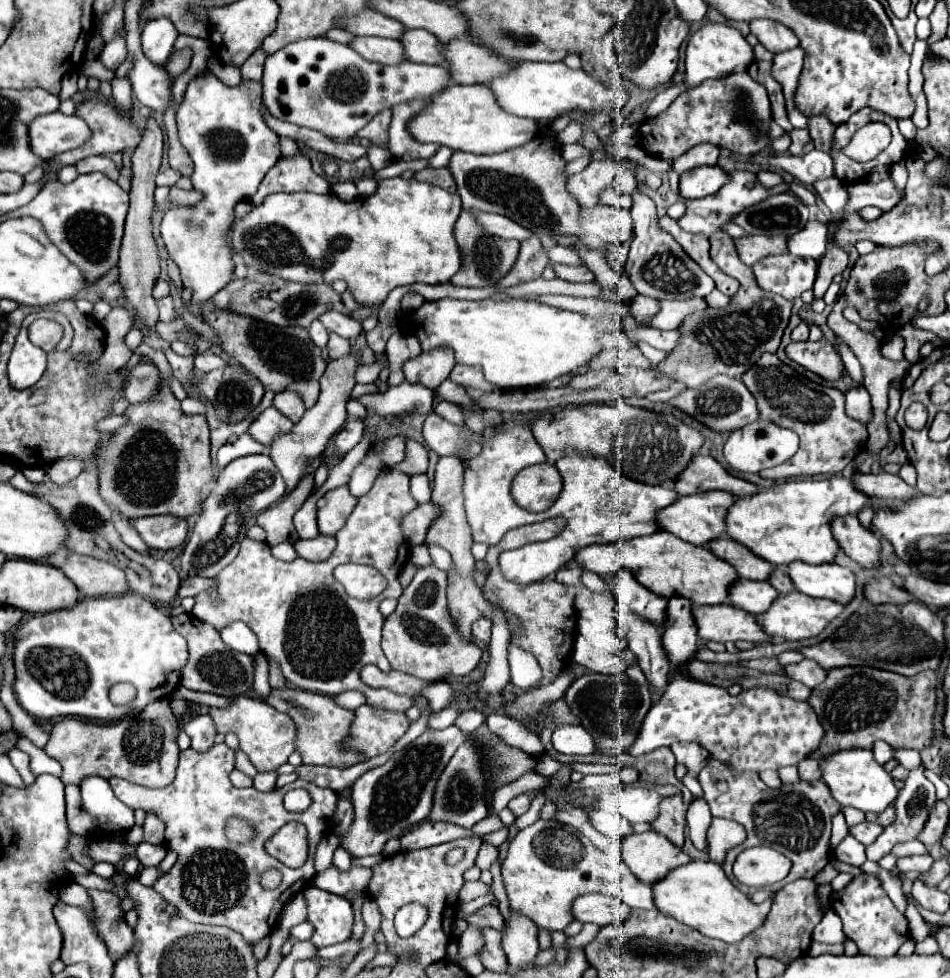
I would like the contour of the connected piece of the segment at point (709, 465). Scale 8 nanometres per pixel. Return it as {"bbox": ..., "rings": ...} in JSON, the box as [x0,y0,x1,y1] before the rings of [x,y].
{"bbox":[675,455,757,497],"rings":[[[705,455],[693,457],[693,461],[689,463],[689,469],[681,473],[681,481],[677,481],[675,485],[675,491],[679,493],[679,497],[693,495],[699,491],[713,491],[713,489],[733,493],[735,497],[757,493],[755,483],[749,483],[741,477],[731,475],[713,457],[705,457]]]}

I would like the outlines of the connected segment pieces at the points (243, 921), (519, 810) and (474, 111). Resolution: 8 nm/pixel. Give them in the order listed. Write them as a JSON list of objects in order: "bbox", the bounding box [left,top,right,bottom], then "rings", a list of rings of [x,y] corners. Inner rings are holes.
[{"bbox":[109,743,337,945],"rings":[[[225,743],[221,745],[213,745],[209,751],[205,753],[199,753],[195,749],[187,749],[187,751],[181,751],[181,757],[179,757],[179,767],[177,767],[177,777],[171,785],[163,787],[163,789],[149,789],[149,787],[139,787],[135,783],[129,783],[125,779],[109,779],[111,781],[111,787],[113,787],[113,793],[117,795],[117,799],[121,799],[125,805],[129,805],[131,809],[143,809],[147,813],[155,813],[157,817],[161,817],[161,821],[165,823],[165,843],[169,849],[177,851],[179,857],[177,857],[177,863],[173,865],[173,869],[165,875],[159,877],[159,881],[155,883],[155,891],[165,899],[169,901],[171,905],[177,907],[179,915],[185,917],[187,921],[191,923],[205,923],[205,925],[223,925],[223,927],[229,927],[237,933],[241,933],[245,937],[245,941],[249,945],[255,945],[259,943],[261,939],[265,939],[275,923],[277,923],[277,915],[281,913],[281,909],[285,907],[285,903],[295,897],[299,891],[303,891],[309,883],[311,883],[311,877],[315,875],[315,867],[313,867],[313,859],[315,859],[315,849],[319,845],[319,841],[331,831],[331,817],[333,817],[333,807],[337,805],[337,793],[331,791],[331,789],[321,789],[313,783],[307,783],[307,781],[301,781],[297,779],[295,783],[291,783],[289,787],[283,787],[283,789],[275,789],[271,793],[261,793],[257,791],[255,787],[249,787],[249,789],[237,789],[231,781],[229,781],[229,773],[235,769],[235,753],[233,749],[229,749]],[[297,787],[303,787],[309,791],[311,795],[311,805],[309,809],[305,809],[303,813],[289,813],[285,807],[283,807],[283,795],[289,791],[289,789],[297,789]],[[229,817],[245,817],[247,821],[251,821],[257,829],[257,837],[251,841],[251,843],[245,843],[245,845],[235,845],[231,841],[227,841],[225,837],[225,821]],[[287,821],[301,821],[305,827],[307,827],[307,841],[309,841],[309,857],[305,861],[303,867],[299,869],[291,869],[291,867],[285,867],[281,861],[277,861],[275,857],[271,857],[267,851],[265,851],[265,841],[269,837],[273,837]],[[269,867],[275,867],[283,873],[283,883],[273,889],[273,891],[265,891],[259,883],[259,877],[263,875],[263,871],[267,871]]]},{"bbox":[509,795,531,815],"rings":[[[519,795],[519,797],[515,797],[515,799],[509,803],[509,809],[511,809],[515,815],[523,815],[523,813],[529,809],[529,805],[531,805],[531,797]]]},{"bbox":[411,85,539,153],"rings":[[[451,85],[433,97],[423,113],[411,119],[411,135],[421,143],[437,143],[467,153],[501,153],[529,143],[539,127],[537,121],[509,115],[485,85]]]}]

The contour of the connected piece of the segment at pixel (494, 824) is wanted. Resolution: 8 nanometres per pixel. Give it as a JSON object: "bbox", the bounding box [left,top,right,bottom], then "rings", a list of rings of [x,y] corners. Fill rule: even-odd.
{"bbox":[471,817,505,837],"rings":[[[485,817],[485,819],[483,819],[483,821],[479,821],[471,831],[473,831],[477,837],[483,837],[483,835],[487,835],[487,833],[499,831],[501,827],[505,827],[505,825],[501,823],[501,819],[499,819],[499,817]]]}

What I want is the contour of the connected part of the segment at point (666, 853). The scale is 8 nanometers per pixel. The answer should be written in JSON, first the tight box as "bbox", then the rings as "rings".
{"bbox":[623,831,691,885],"rings":[[[655,831],[635,833],[623,839],[623,857],[631,873],[647,885],[661,881],[669,871],[691,861],[683,849]]]}

